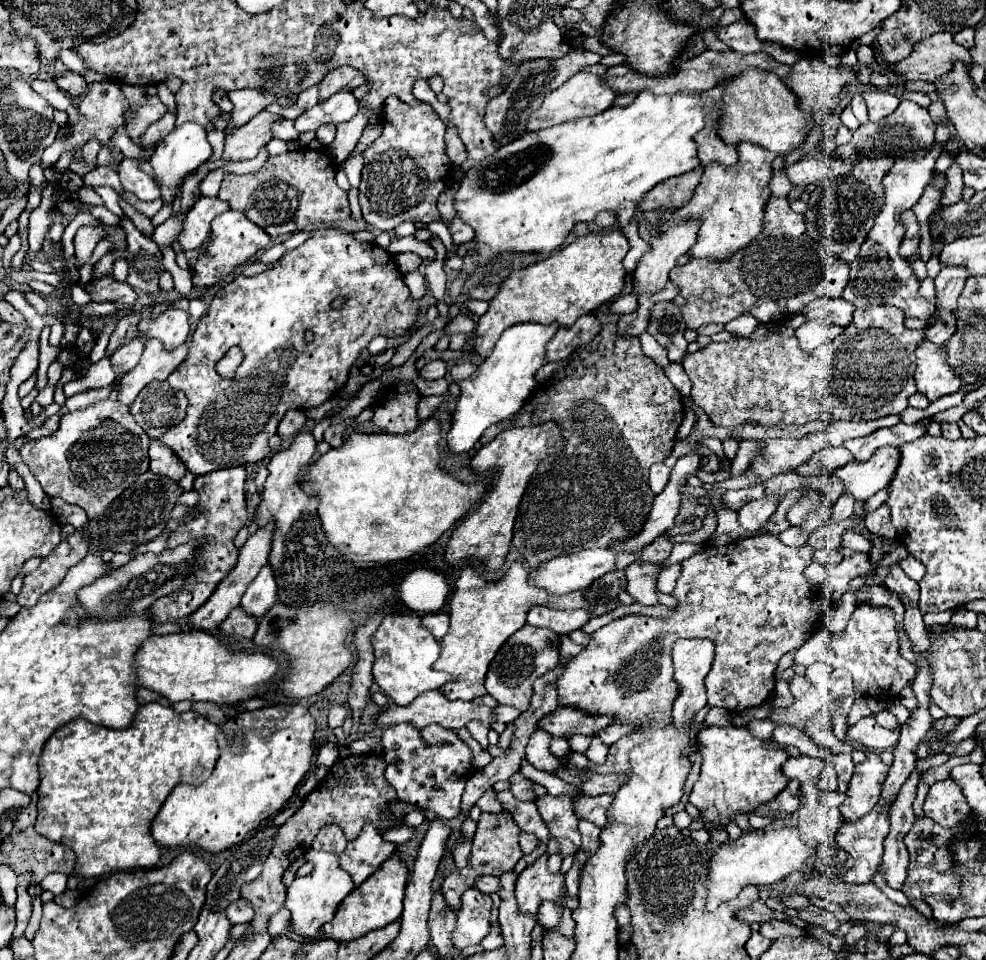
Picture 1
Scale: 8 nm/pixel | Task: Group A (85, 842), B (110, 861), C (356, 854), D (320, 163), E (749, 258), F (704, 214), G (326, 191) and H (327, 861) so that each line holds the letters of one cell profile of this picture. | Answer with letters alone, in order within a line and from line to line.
A B
C
D G
E
F
H

